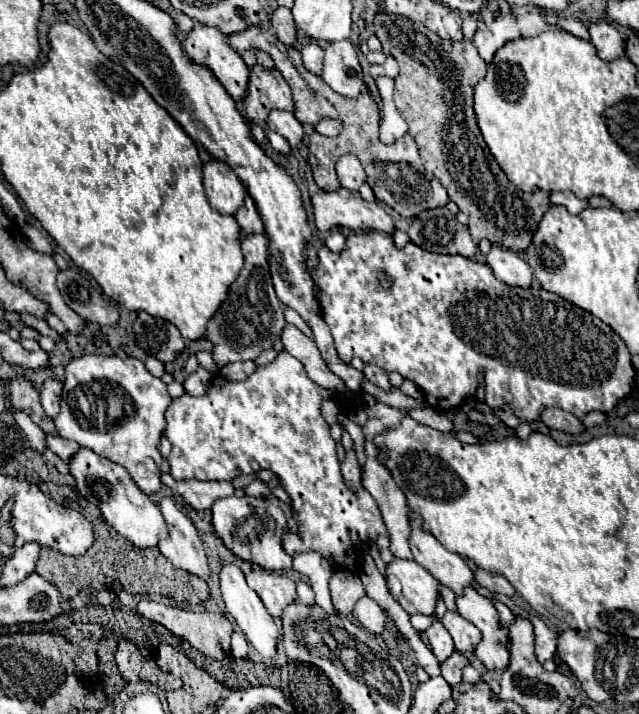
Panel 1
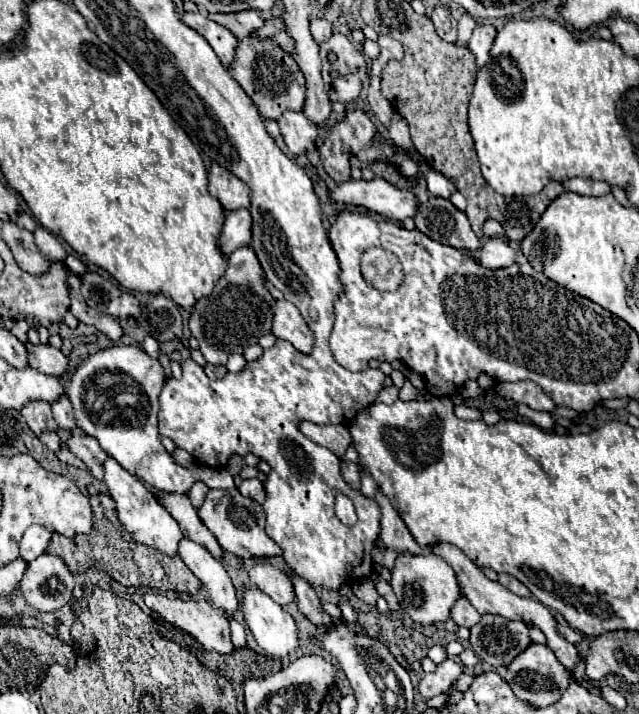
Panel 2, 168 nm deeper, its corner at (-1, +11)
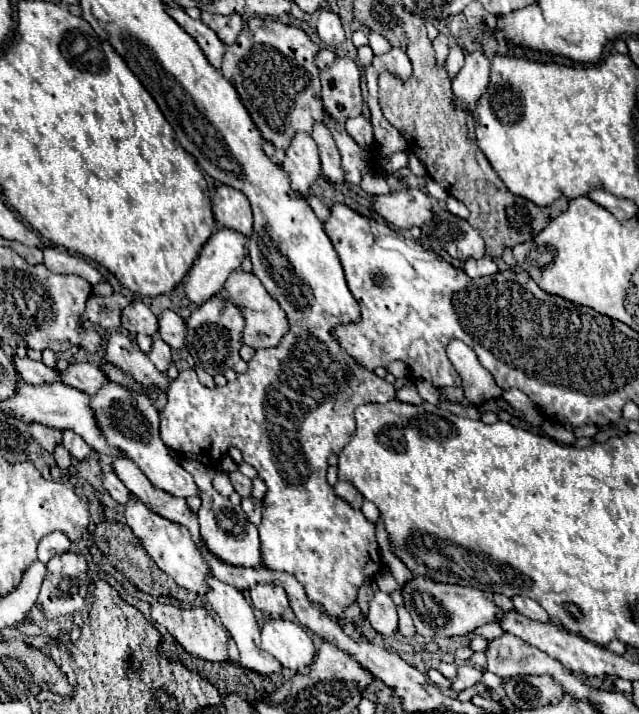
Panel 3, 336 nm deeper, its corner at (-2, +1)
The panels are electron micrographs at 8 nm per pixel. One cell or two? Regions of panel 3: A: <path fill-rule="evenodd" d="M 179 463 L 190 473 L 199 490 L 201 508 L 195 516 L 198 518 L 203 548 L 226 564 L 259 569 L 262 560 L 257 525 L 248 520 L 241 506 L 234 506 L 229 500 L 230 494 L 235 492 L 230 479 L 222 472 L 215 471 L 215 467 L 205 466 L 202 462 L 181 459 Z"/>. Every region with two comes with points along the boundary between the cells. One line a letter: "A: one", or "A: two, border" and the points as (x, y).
A: two, border (215, 471), (212, 479), (213, 487), (227, 497)

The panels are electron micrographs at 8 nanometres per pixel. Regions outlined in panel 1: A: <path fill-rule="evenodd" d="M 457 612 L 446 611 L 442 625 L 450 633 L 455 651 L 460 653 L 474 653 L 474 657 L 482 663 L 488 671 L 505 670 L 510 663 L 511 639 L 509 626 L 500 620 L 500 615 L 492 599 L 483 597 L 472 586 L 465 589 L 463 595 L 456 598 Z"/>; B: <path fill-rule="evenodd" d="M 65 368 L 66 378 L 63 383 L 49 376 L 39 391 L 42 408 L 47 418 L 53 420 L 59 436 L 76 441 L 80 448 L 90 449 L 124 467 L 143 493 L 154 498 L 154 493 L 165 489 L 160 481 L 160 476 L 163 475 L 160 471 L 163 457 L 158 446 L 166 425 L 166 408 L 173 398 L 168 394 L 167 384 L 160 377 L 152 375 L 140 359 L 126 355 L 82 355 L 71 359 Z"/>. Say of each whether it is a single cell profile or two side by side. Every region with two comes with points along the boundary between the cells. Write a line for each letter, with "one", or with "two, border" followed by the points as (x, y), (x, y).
A: two, border (457, 612), (467, 618), (479, 631), (480, 638), (473, 648), (473, 652)
B: two, border (63, 383), (59, 413), (56, 418), (52, 419)

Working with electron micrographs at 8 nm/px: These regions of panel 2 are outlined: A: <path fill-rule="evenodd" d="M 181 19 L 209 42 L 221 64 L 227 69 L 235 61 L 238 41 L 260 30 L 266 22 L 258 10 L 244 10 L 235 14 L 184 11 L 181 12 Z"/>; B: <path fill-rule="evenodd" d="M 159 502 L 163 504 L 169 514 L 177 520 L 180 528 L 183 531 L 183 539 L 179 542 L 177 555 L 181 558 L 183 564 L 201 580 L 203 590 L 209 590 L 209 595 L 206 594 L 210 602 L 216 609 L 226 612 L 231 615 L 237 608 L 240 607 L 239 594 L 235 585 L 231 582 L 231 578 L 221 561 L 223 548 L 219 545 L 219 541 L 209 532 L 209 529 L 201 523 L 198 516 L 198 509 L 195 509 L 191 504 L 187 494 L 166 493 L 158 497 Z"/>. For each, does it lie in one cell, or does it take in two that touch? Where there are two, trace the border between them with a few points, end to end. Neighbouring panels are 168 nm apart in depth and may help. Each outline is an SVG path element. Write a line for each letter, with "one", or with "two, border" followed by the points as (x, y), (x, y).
A: two, border (208, 14), (211, 19), (226, 27), (237, 41)
B: two, border (184, 537), (187, 536), (197, 541), (217, 558)

